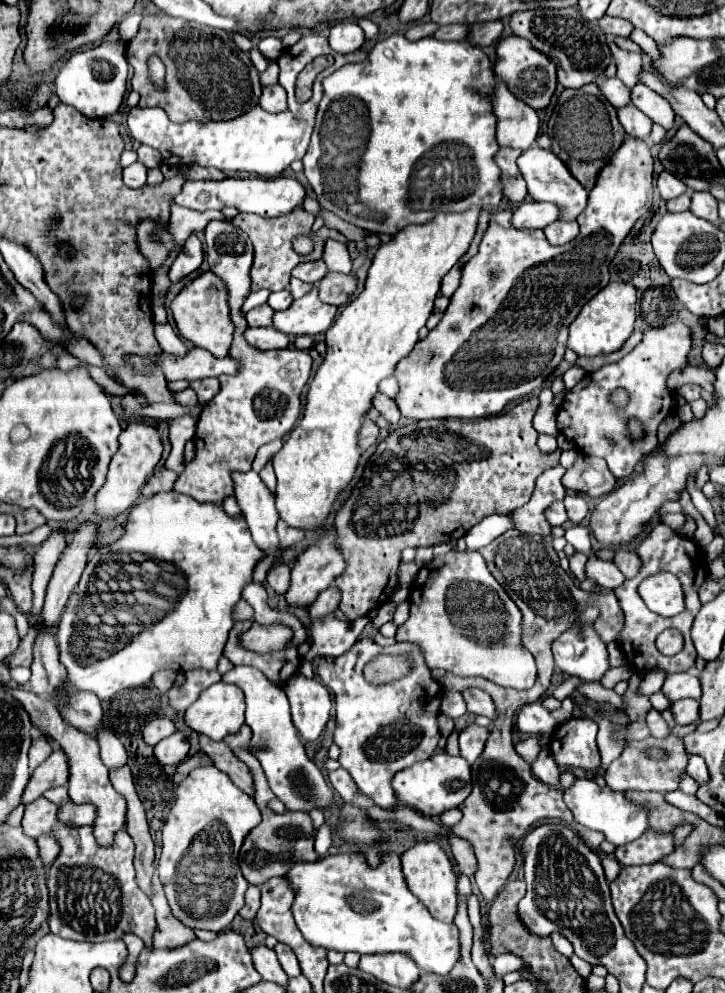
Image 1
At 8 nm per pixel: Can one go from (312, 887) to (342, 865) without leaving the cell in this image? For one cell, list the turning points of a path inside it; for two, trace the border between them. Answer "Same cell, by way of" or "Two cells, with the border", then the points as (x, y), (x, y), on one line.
Same cell, by way of (324, 864)

